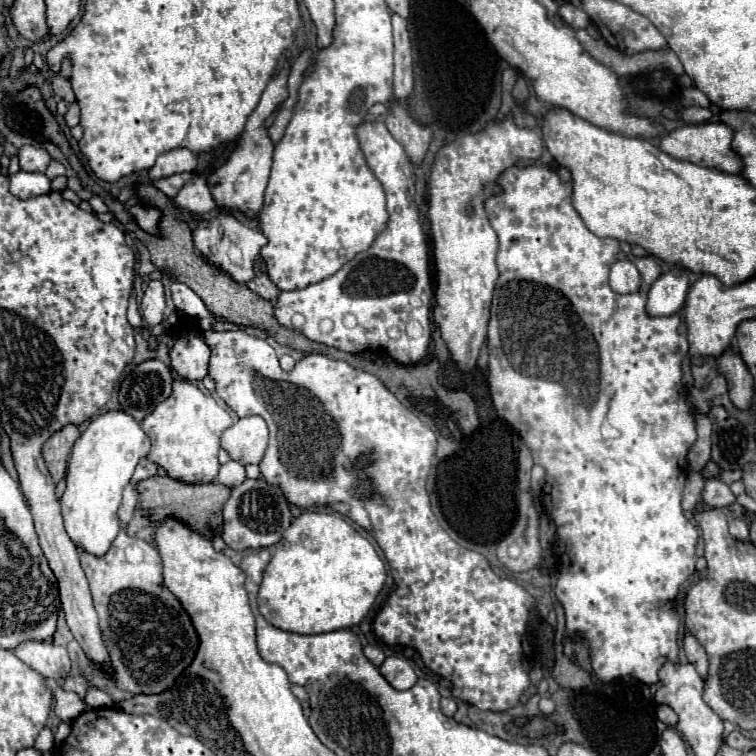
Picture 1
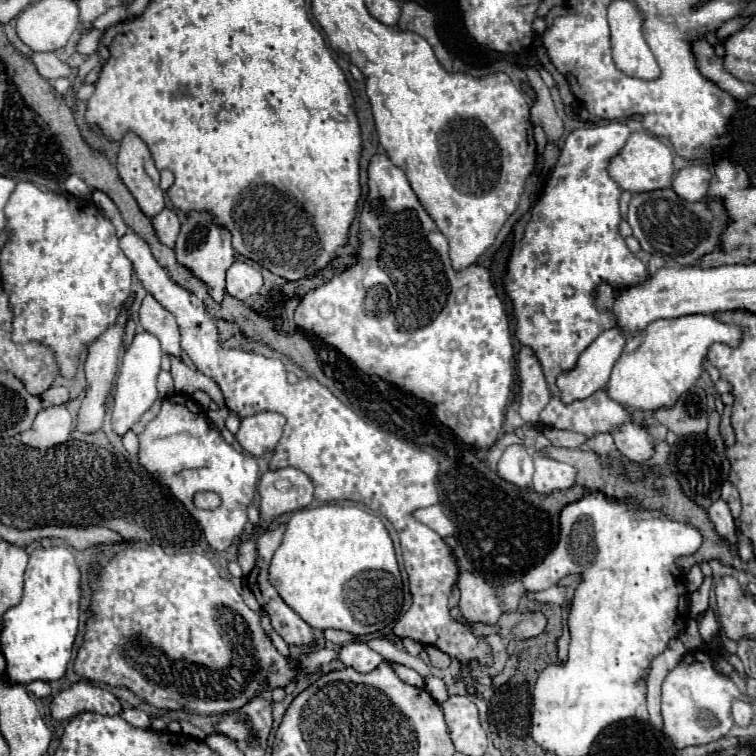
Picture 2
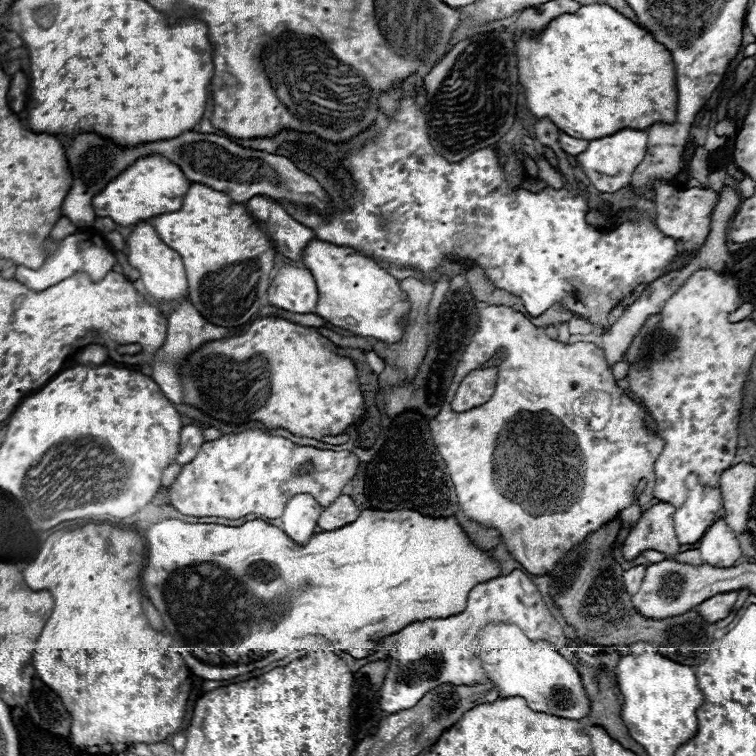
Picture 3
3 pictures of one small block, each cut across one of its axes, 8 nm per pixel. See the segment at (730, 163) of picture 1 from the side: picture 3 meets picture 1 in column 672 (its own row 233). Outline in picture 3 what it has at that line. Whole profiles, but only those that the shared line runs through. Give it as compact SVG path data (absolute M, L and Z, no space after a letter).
M148 220L138 222L132 228L132 234L128 236L126 242L128 242L128 262L134 268L138 268L140 280L144 284L144 292L150 298L154 298L154 300L178 300L184 294L188 294L188 280L186 280L186 270L184 270L182 258L158 238L158 232L154 230L154 226Z

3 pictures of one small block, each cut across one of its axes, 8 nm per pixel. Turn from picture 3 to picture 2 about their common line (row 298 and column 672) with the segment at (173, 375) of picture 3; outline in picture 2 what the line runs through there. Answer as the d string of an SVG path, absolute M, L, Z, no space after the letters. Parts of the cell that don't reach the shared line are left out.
M686 166L682 168L676 178L672 180L672 190L688 200L688 202L698 202L706 196L708 192L708 182L710 182L712 174L706 166Z

